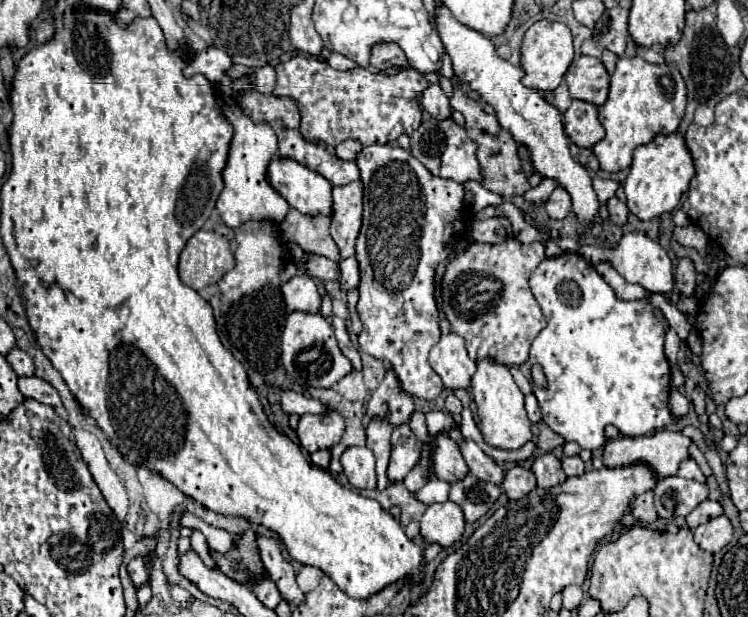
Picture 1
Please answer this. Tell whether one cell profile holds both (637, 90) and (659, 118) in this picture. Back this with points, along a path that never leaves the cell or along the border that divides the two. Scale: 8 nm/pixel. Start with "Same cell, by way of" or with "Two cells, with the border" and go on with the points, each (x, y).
Same cell, by way of (650, 104)

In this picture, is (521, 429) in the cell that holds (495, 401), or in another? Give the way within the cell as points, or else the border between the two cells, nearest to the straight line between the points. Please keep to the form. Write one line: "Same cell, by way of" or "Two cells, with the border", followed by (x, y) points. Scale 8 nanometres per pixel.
Same cell, by way of (517, 426)

